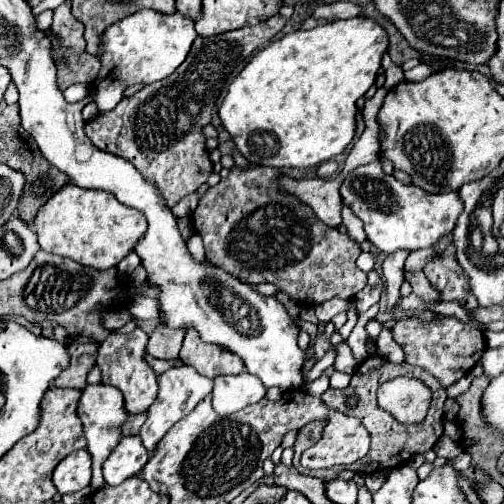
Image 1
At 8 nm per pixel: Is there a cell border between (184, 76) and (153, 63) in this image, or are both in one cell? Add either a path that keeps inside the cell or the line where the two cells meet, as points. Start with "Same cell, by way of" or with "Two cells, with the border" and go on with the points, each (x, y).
Two cells, with the border (143, 85), (163, 80), (170, 76), (170, 74), (173, 74), (187, 58), (197, 35)

